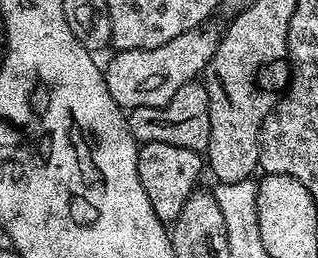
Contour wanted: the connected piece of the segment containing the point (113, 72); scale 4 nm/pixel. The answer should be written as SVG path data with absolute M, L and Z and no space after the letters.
M213 23L206 24L191 31L183 31L183 35L171 39L171 43L163 43L163 47L151 47L150 49L122 49L114 52L109 65L104 66L107 91L111 91L111 99L119 103L119 107L126 111L139 107L163 107L188 81L198 80L204 74L211 55L215 55L217 42L223 36L220 28L216 29Z

